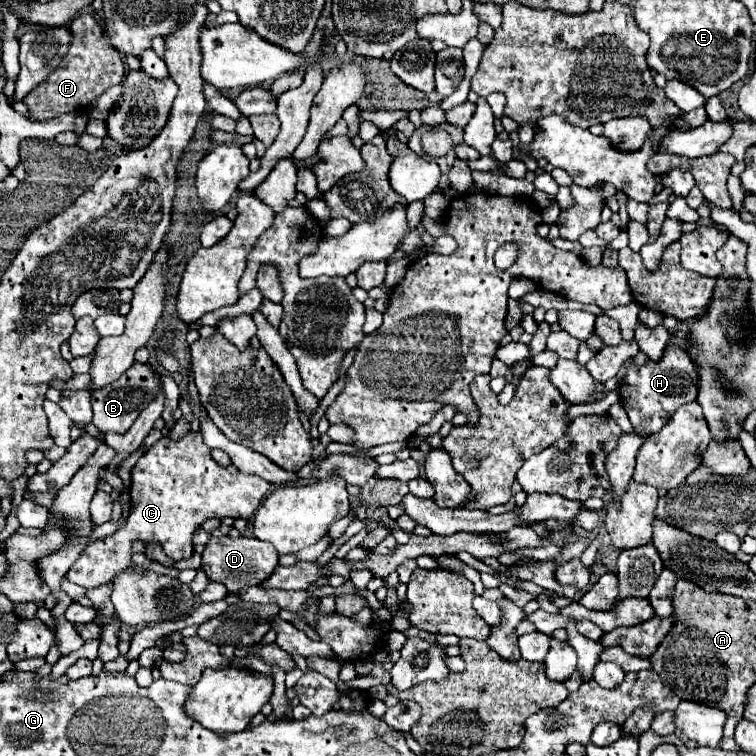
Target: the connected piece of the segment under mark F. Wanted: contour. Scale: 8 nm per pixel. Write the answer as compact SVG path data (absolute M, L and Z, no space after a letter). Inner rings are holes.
M89 13L77 15L71 21L69 31L71 31L71 45L69 45L67 55L61 59L59 67L51 71L51 75L47 75L47 79L43 79L23 99L31 117L37 121L47 121L63 113L85 111L103 91L107 91L109 87L117 83L123 83L125 79L127 69L119 51L115 51L111 43L107 43L103 27Z

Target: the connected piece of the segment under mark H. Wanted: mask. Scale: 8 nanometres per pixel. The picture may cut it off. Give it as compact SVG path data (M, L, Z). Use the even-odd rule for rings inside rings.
M669 345L665 347L665 353L659 363L649 361L639 371L629 369L627 377L619 383L619 395L623 401L623 407L627 409L627 415L635 427L635 431L643 431L645 435L653 435L661 431L667 417L671 417L673 411L677 411L683 403L697 399L697 371L691 363L691 357L685 349ZM625 379L631 379L629 385L625 385Z

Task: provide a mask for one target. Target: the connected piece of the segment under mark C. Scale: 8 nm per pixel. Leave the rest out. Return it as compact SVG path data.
M189 431L179 441L171 441L169 437L157 441L133 467L131 481L131 513L127 523L113 535L95 539L83 549L67 573L71 583L77 583L85 589L111 583L129 567L135 553L135 541L141 541L143 545L159 545L165 555L175 561L189 559L193 555L193 535L207 519L249 519L259 509L271 487L271 483L257 475L233 475L215 463L199 431Z

